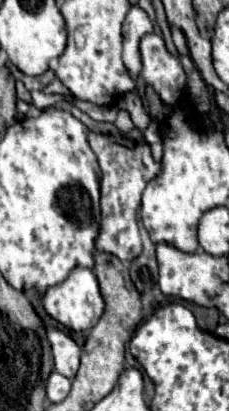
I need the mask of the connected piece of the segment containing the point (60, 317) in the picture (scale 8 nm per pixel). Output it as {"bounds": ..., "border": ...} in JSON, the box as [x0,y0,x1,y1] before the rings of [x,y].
{"bounds":[43,268,105,332],"border":[[[75,268],[63,284],[57,284],[55,288],[49,288],[43,294],[43,308],[47,310],[47,314],[51,318],[55,318],[59,324],[63,324],[65,328],[69,328],[73,332],[91,330],[105,312],[105,302],[103,302],[103,296],[99,292],[97,278],[95,278],[93,270]]]}

